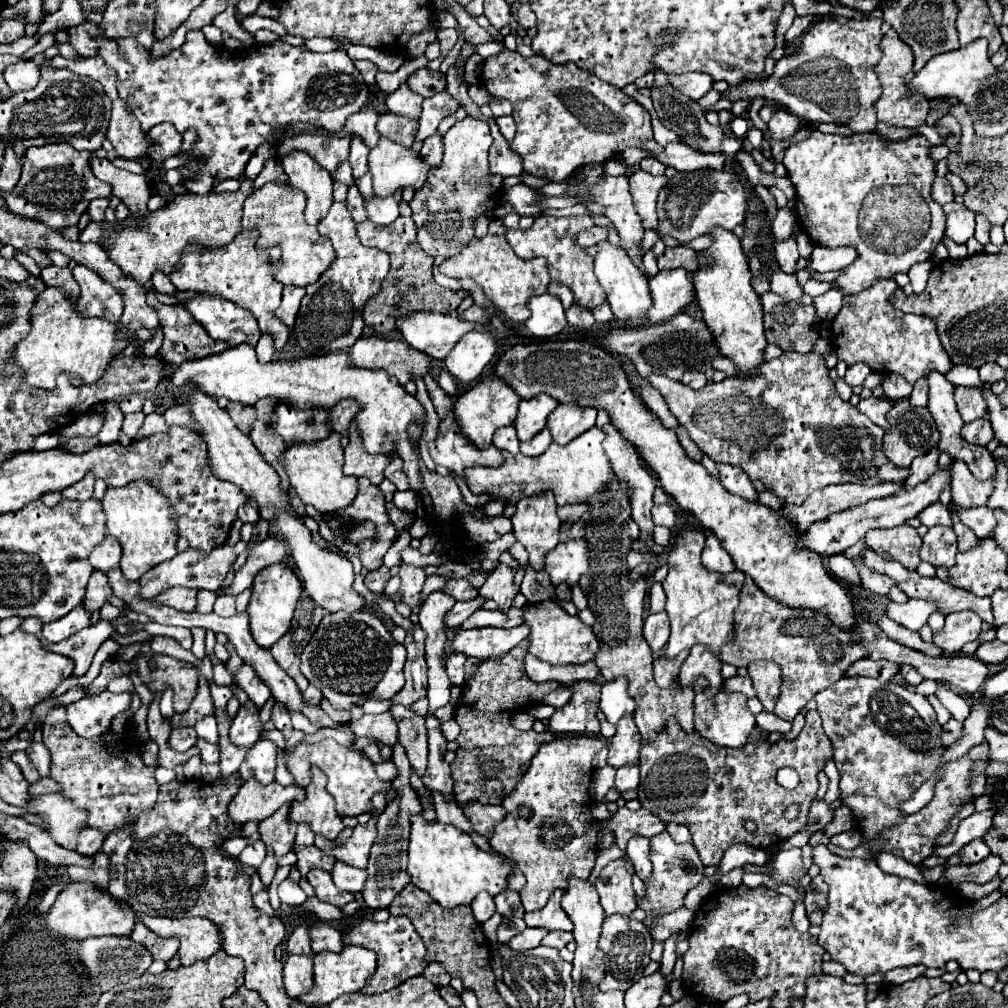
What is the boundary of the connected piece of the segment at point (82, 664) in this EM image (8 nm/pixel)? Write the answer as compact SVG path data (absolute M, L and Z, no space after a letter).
M99 619L97 625L91 625L91 627L85 627L83 631L77 631L75 635L71 635L69 639L61 641L61 643L50 644L40 633L37 637L43 643L43 646L55 653L61 653L61 655L67 655L69 659L73 659L75 663L75 671L73 675L81 677L87 673L89 665L91 665L91 659L95 655L95 651L99 649L99 645L103 641L107 641L109 637L113 635L113 627L111 627L111 621L109 619Z

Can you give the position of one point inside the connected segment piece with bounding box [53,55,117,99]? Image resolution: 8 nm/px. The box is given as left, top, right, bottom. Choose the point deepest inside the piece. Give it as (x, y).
(95, 68)

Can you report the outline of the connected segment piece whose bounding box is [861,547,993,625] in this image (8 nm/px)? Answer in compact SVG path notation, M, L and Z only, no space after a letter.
M865 547L865 551L861 553L861 557L863 557L863 561L865 561L867 567L875 569L877 573L883 573L883 575L889 575L891 579L895 579L897 585L899 585L899 589L905 591L909 597L913 597L913 599L927 599L927 601L939 603L939 607L943 607L943 613L945 613L945 615L955 613L955 611L963 611L963 609L971 609L971 611L975 611L985 623L993 625L991 597L971 595L971 591L963 591L963 589L959 589L959 587L953 587L953 585L949 585L949 583L943 583L943 581L937 579L937 577L933 577L933 579L921 577L917 571L909 571L909 569L905 569L901 563L895 563L895 561L891 561L891 559L881 559L881 555L877 555L875 551L871 551L871 549L867 549L867 547Z

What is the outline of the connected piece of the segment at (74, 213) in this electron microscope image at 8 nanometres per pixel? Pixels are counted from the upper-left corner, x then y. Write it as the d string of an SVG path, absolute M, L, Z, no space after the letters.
M51 143L27 149L19 183L13 191L3 195L7 209L23 217L39 219L53 229L77 225L93 199L111 195L111 187L93 175L91 157L91 151L77 151L69 143Z

